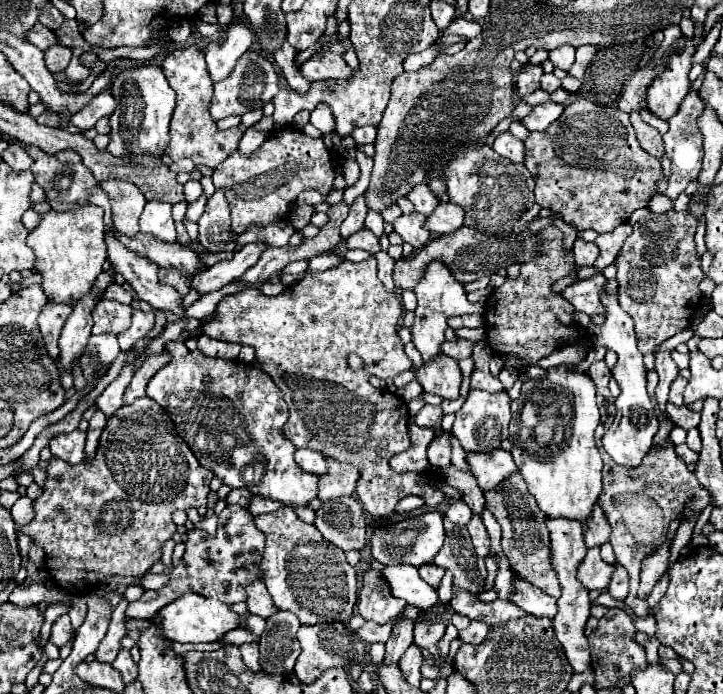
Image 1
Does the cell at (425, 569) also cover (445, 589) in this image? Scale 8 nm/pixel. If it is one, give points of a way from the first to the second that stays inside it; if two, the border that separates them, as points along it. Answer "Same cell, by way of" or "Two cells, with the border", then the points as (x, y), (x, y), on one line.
Two cells, with the border (438, 589), (440, 580), (443, 578), (444, 570)

